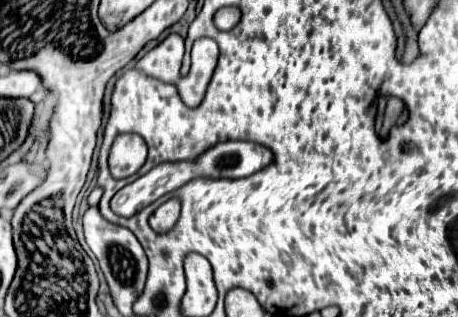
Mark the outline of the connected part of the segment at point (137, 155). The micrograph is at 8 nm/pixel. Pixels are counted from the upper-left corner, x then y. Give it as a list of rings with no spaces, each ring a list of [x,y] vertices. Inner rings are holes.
[[[137,134],[119,135],[109,153],[108,165],[113,178],[123,180],[145,164],[148,148],[145,140]]]

